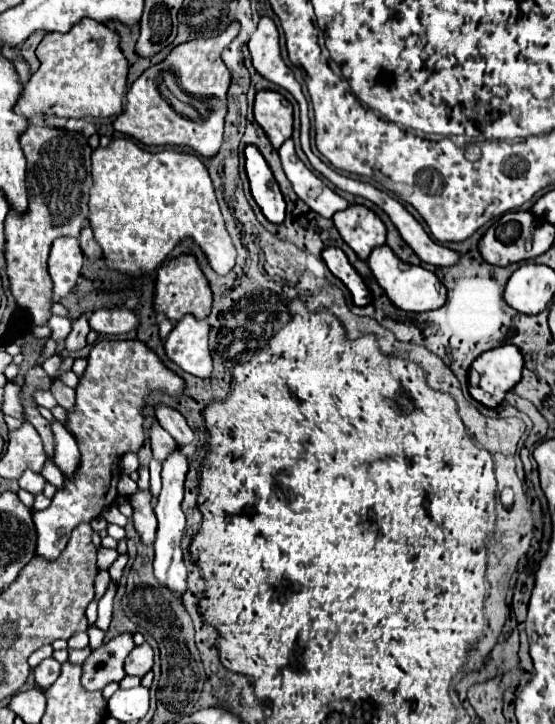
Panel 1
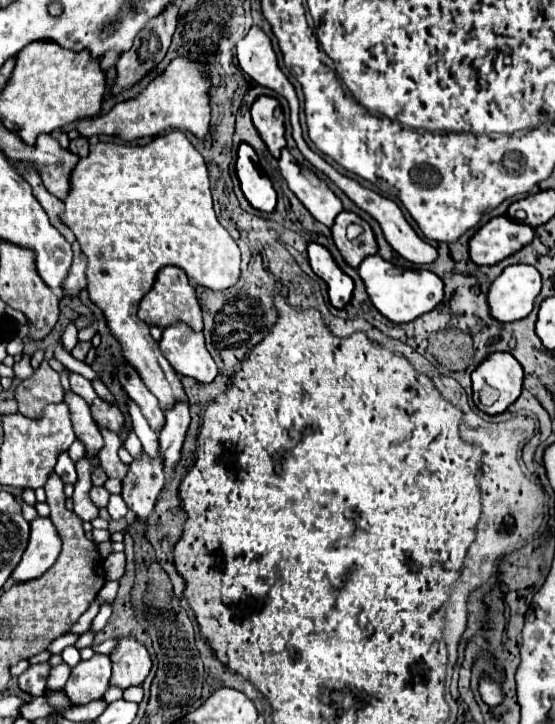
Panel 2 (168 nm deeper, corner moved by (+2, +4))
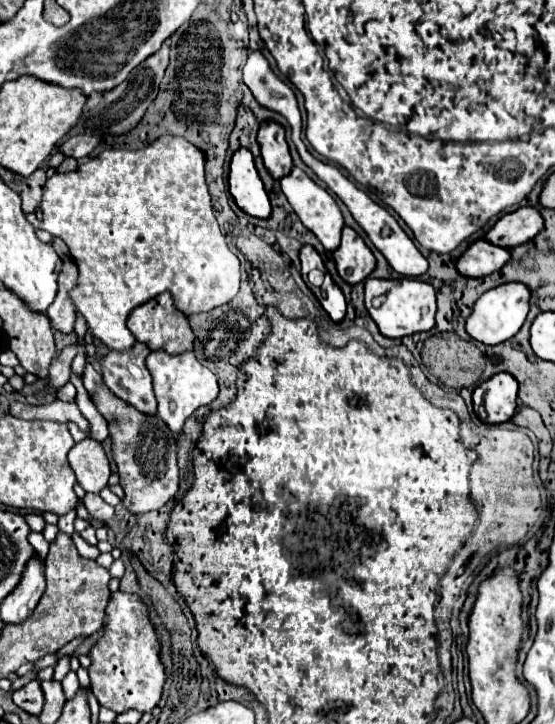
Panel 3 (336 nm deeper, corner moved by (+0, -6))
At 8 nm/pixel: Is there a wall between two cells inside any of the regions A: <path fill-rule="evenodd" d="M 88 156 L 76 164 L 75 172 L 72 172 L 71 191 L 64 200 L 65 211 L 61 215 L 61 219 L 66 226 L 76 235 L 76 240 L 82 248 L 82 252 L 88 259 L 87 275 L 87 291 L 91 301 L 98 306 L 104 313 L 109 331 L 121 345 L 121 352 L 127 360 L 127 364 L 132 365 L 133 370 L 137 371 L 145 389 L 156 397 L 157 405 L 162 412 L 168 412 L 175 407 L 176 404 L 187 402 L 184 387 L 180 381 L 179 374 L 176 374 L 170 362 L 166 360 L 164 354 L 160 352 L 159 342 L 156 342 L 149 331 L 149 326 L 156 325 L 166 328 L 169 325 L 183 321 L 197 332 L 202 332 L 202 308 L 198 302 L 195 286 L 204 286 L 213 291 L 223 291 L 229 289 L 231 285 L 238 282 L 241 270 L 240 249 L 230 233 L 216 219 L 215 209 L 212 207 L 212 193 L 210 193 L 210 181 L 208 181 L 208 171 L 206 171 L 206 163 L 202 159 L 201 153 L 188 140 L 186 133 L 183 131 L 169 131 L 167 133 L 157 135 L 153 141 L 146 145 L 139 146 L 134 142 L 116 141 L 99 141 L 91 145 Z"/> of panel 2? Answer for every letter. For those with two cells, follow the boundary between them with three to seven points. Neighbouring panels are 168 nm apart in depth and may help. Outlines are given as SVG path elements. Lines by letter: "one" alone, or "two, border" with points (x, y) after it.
A: two, border (194, 286), (181, 268), (164, 266), (138, 303), (136, 313), (149, 325)

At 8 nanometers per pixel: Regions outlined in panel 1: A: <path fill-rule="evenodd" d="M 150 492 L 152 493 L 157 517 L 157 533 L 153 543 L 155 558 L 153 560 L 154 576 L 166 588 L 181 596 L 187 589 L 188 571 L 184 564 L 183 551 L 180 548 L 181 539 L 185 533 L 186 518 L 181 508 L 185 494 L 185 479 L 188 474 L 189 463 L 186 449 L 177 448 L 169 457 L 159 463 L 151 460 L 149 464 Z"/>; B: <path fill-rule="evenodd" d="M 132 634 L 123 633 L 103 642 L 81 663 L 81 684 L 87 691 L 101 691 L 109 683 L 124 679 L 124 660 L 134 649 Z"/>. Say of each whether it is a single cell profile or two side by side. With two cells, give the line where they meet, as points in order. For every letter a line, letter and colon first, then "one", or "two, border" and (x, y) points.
A: two, border (161, 464), (161, 487), (155, 500)
B: one

